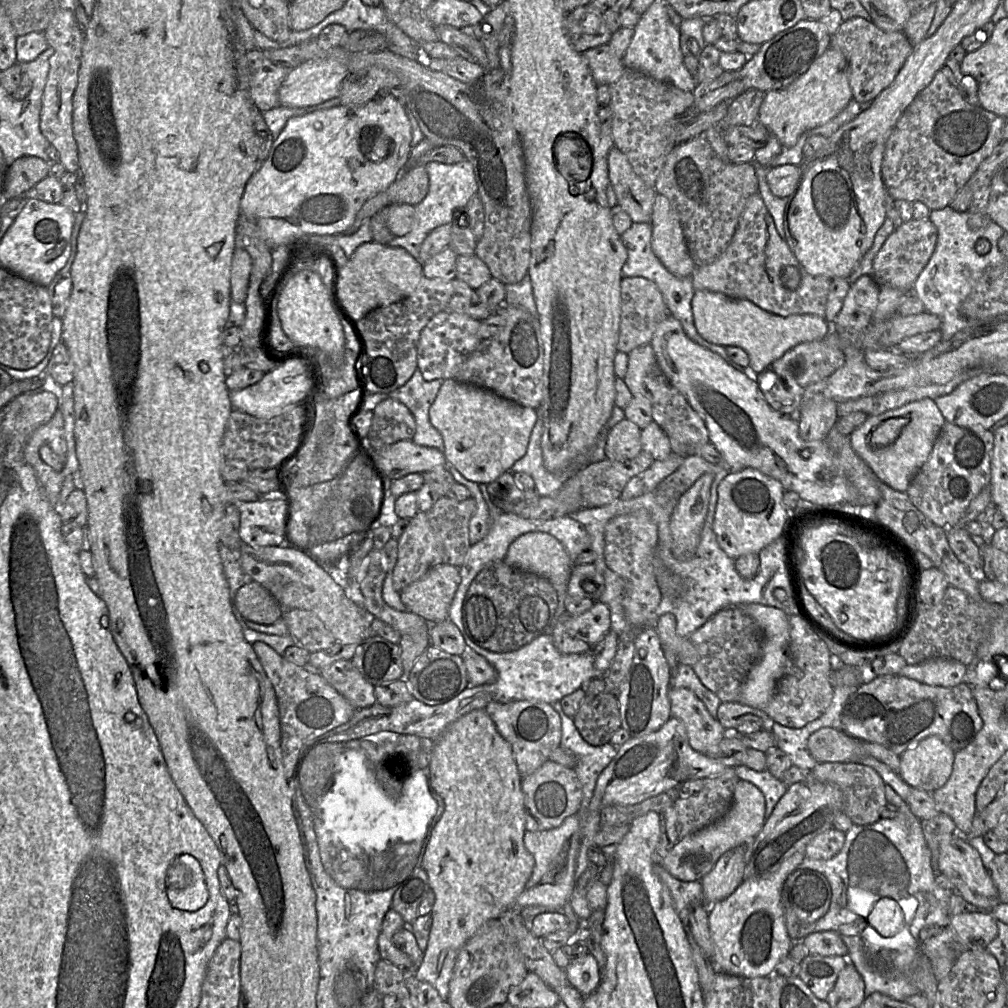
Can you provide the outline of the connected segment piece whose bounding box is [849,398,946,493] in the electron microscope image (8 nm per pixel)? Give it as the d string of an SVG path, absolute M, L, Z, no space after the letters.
M924 398L877 416L868 416L865 423L853 431L849 438L854 451L884 484L905 493L928 460L945 422L934 400Z

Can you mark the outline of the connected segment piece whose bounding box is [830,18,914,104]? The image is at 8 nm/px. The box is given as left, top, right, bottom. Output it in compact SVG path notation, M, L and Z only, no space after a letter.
M863 18L843 21L836 33L831 35L830 47L844 54L853 99L863 104L871 103L893 83L914 48L904 32L883 31Z

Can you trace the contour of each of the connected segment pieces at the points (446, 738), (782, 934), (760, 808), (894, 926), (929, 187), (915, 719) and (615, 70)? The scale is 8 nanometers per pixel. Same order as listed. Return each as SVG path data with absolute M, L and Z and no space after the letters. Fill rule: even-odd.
M485 709L462 716L435 741L428 778L433 797L439 795L444 802L444 812L431 831L422 859L435 902L428 945L414 974L419 981L434 986L443 1000L448 1000L449 983L460 949L487 921L516 908L516 900L531 878L535 861L523 841L526 829L522 777L510 744L500 735Z
M799 851L767 878L744 879L726 899L709 907L709 928L714 944L713 964L718 973L756 978L770 977L793 945L788 935L781 893L784 884L805 858Z
M739 780L735 786L733 802L727 814L715 823L680 840L668 853L662 867L678 880L700 881L728 850L754 840L765 823L765 798L753 784Z
M890 898L880 899L868 917L869 924L883 937L892 937L904 925L903 912L898 903Z
M939 70L934 76L932 82L916 96L912 103L903 112L886 142L881 171L887 193L894 200L905 200L909 203L921 202L926 205L930 211L949 206L956 194L976 172L979 165L1004 141L1003 132L1006 120L1006 118L985 110L980 105L970 104L964 96L954 86L952 86L945 74Z
M900 675L877 676L860 685L846 701L841 722L842 730L850 736L880 744L897 755L928 736L937 736L955 752L959 751L973 741L983 726L976 701L966 683L954 687L929 686Z
M608 44L588 49L582 56L597 85L615 83L625 70L623 58L619 57Z

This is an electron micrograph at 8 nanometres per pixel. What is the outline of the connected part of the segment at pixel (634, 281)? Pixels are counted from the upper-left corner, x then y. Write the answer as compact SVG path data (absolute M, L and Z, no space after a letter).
M623 277L620 297L620 329L617 350L628 354L633 349L650 344L660 322L669 315L669 309L657 285L642 277Z

